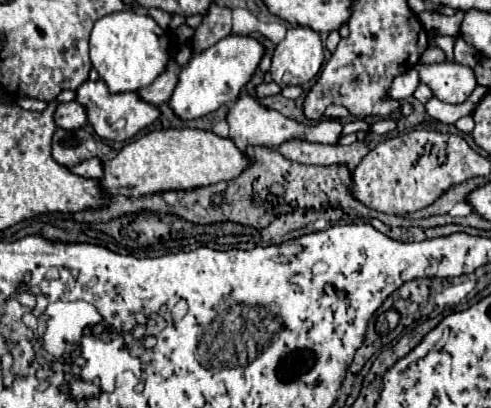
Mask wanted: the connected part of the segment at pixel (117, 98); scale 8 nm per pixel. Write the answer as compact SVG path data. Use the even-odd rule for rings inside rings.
M99 79L97 83L85 81L85 83L77 89L77 101L79 101L81 105L85 105L85 109L87 109L87 119L89 119L89 123L93 125L95 133L97 133L99 137L111 139L111 141L125 141L125 139L131 139L135 133L139 133L141 129L149 127L151 123L155 123L155 121L161 117L159 107L155 107L155 105L143 101L143 99L139 97L139 93L135 93L135 91L131 91L131 93L111 93L109 87L105 85L105 81L101 81L101 79ZM117 119L127 119L127 127L125 127L123 131L115 131L115 129L113 129L113 123L115 123Z

